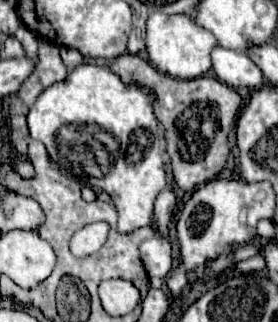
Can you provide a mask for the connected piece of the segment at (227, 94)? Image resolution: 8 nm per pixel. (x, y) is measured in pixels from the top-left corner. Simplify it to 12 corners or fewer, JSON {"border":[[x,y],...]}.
{"border":[[122,54],[108,68],[152,90],[184,192],[230,154],[240,94],[212,76],[158,72]]}

